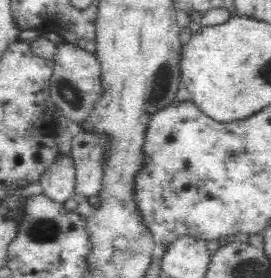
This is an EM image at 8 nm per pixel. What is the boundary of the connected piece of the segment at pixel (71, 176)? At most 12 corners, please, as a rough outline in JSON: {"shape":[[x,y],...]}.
{"shape":[[59,154],[37,189],[57,203],[74,195],[75,166]]}

